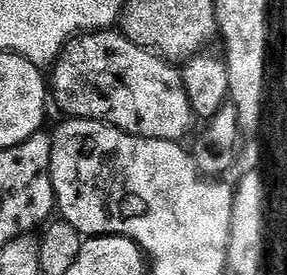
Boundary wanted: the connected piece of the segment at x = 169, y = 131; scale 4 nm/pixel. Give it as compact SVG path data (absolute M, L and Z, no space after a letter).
M99 31L75 37L63 48L58 60L53 62L53 69L54 74L51 72L48 77L53 104L55 101L73 119L102 121L133 137L153 141L181 142L182 136L190 129L192 110L186 89L182 85L181 72L158 54L133 45L121 31Z

